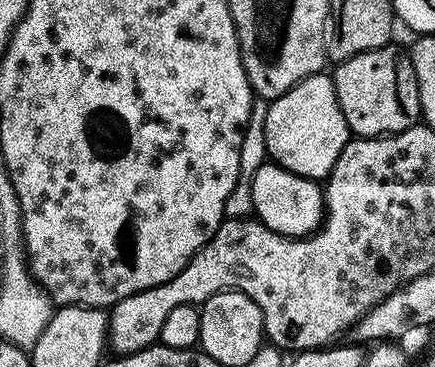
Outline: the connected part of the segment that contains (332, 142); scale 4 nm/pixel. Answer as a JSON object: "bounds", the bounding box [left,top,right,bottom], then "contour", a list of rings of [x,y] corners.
{"bounds":[265,74,349,179],"contour":[[[311,74],[274,99],[265,119],[265,144],[270,161],[302,178],[326,179],[349,140],[347,121],[335,95],[334,77],[325,75]]]}

